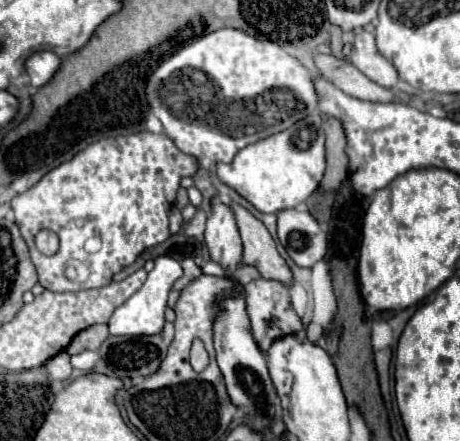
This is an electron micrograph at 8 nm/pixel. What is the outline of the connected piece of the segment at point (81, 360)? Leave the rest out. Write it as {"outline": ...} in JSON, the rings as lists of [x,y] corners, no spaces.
{"outline":[[[84,352],[84,354],[78,354],[78,356],[72,356],[72,366],[78,368],[78,370],[84,370],[84,372],[92,372],[96,362],[98,362],[96,352]]]}

